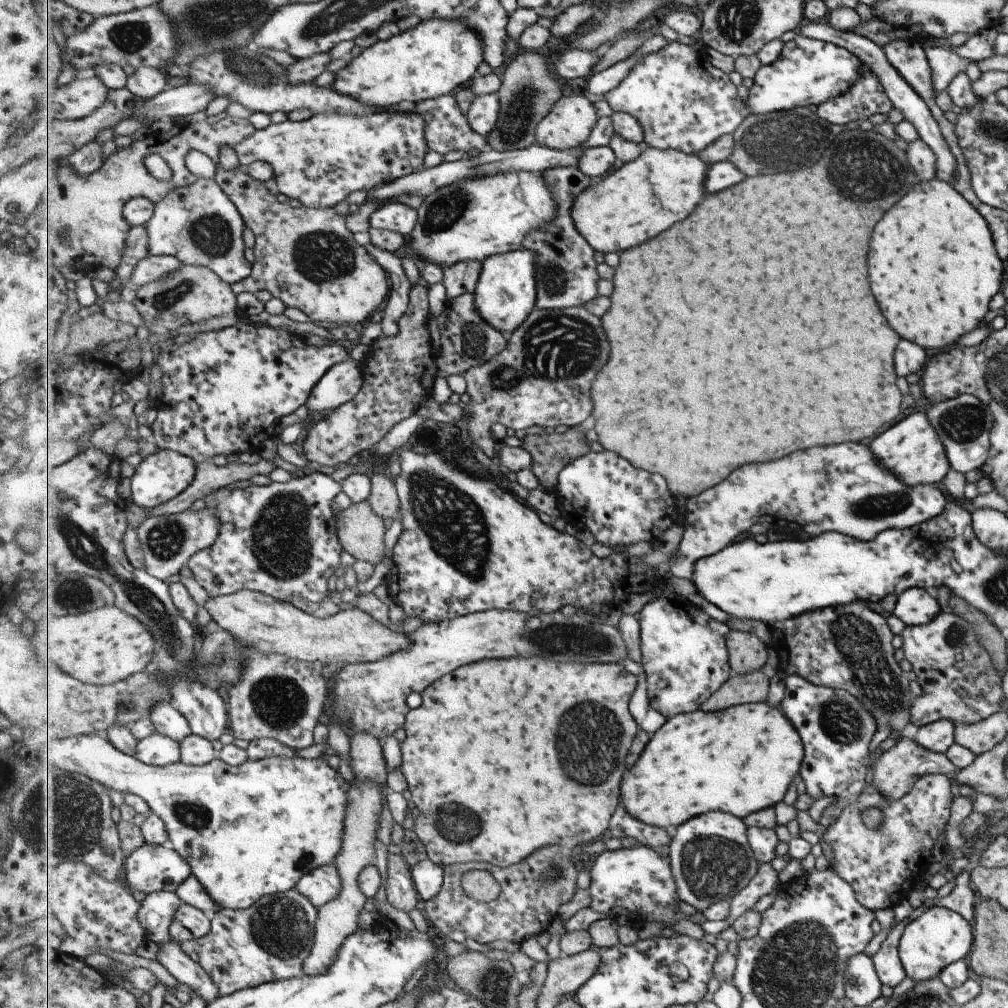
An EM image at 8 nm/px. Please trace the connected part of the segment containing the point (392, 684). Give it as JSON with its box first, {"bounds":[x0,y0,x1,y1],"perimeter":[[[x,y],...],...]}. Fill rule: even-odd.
{"bounds":[322,609,630,741],"perimeter":[[[494,609],[486,612],[477,612],[476,614],[469,614],[466,616],[461,616],[458,618],[449,618],[449,620],[441,620],[441,622],[427,622],[423,623],[417,630],[413,632],[407,632],[407,636],[411,638],[411,646],[409,648],[405,648],[405,650],[399,650],[399,652],[395,652],[395,654],[391,654],[391,656],[385,656],[383,660],[377,660],[377,662],[371,662],[368,664],[358,664],[358,663],[348,663],[342,668],[339,668],[332,679],[327,679],[327,684],[329,688],[329,697],[327,698],[327,703],[323,708],[325,708],[325,712],[323,712],[322,718],[328,723],[328,717],[332,717],[334,721],[343,728],[344,732],[350,737],[351,734],[355,734],[355,732],[367,732],[367,734],[373,734],[377,736],[379,740],[385,741],[387,738],[394,736],[395,732],[399,730],[399,728],[404,728],[406,724],[407,716],[409,715],[410,709],[409,704],[407,704],[407,698],[409,698],[409,694],[411,692],[416,692],[422,694],[433,682],[437,682],[462,668],[463,666],[477,663],[486,659],[513,659],[513,658],[533,658],[533,656],[543,656],[552,658],[555,661],[562,661],[565,663],[582,663],[582,664],[594,664],[594,663],[621,663],[621,660],[625,660],[625,658],[630,658],[629,650],[627,650],[627,644],[625,644],[625,640],[623,638],[623,634],[621,634],[620,628],[617,626],[616,622],[602,622],[602,620],[597,617],[592,617],[583,611],[577,611],[572,616],[565,616],[565,614],[561,614],[561,612],[555,613],[545,613],[539,616],[529,616],[529,614],[525,614],[525,612],[515,612],[513,610],[500,610]]]}

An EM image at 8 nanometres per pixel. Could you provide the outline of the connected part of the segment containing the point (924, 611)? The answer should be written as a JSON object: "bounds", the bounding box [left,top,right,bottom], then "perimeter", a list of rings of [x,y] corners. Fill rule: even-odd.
{"bounds":[891,587,939,626],"perimeter":[[[911,587],[896,596],[891,613],[909,626],[927,624],[939,612],[934,594],[922,588]]]}

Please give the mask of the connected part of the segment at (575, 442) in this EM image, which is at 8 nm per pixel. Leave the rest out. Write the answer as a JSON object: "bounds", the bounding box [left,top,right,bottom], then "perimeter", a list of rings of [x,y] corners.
{"bounds":[522,426,591,492],"perimeter":[[[583,426],[571,427],[564,434],[528,435],[522,447],[533,456],[532,472],[539,478],[541,488],[556,492],[561,472],[573,460],[591,452]]]}

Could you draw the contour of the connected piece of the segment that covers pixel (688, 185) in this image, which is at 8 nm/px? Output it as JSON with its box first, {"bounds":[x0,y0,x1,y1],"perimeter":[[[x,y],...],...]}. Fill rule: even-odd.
{"bounds":[573,147,709,254],"perimeter":[[[650,147],[637,160],[624,164],[606,178],[593,183],[589,190],[585,190],[585,194],[579,194],[573,206],[573,220],[577,224],[577,230],[585,236],[585,240],[589,240],[595,251],[603,254],[620,254],[623,250],[641,246],[643,242],[671,228],[675,222],[685,220],[701,204],[709,170],[709,162],[701,160],[698,153],[687,154],[681,150]]]}

